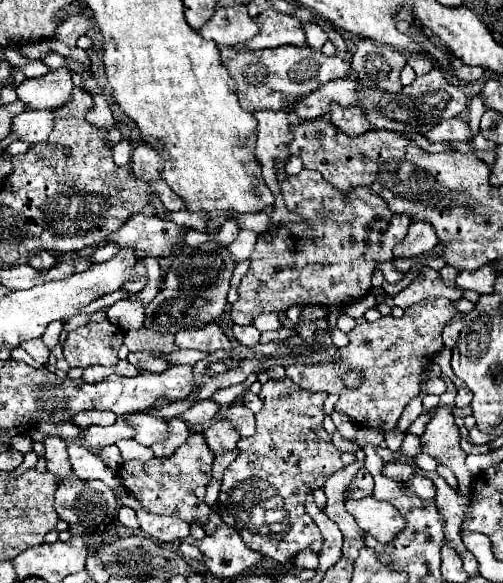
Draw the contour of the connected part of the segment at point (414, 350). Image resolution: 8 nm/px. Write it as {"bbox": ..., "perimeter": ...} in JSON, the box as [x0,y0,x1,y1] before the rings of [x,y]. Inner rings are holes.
{"bbox":[286,297,456,431],"perimeter":[[[438,297],[438,299],[428,299],[428,301],[420,301],[412,307],[408,307],[404,311],[402,319],[396,319],[392,315],[388,317],[380,317],[376,323],[362,323],[356,325],[348,337],[350,343],[346,347],[340,349],[340,361],[330,365],[330,363],[320,363],[320,365],[292,365],[286,367],[286,375],[300,385],[302,389],[308,391],[326,391],[326,393],[338,393],[340,399],[336,403],[336,411],[346,413],[348,417],[352,417],[356,423],[364,425],[364,427],[372,427],[372,429],[380,429],[380,431],[392,431],[404,411],[404,407],[420,393],[420,375],[424,371],[424,367],[430,363],[430,357],[436,355],[436,351],[440,351],[444,347],[442,343],[442,329],[448,323],[448,319],[456,313],[454,303]],[[352,369],[360,369],[364,373],[364,383],[356,389],[356,391],[348,391],[342,383],[342,375],[352,371]]]}

